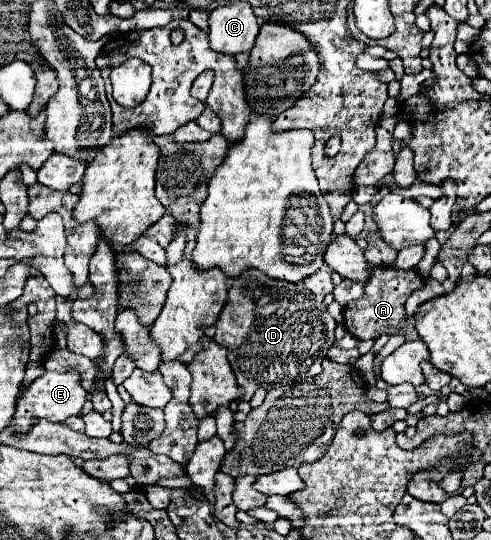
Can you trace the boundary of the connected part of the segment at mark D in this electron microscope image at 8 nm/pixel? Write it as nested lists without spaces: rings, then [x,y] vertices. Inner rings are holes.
[[[249,269],[249,273],[243,273],[239,279],[231,281],[229,301],[219,315],[213,339],[229,351],[229,363],[239,387],[243,387],[245,391],[245,401],[251,401],[259,387],[271,389],[277,385],[301,383],[321,373],[321,363],[335,343],[337,325],[329,315],[323,299],[317,299],[303,289],[303,285],[291,285],[285,281],[263,277],[259,269]]]

